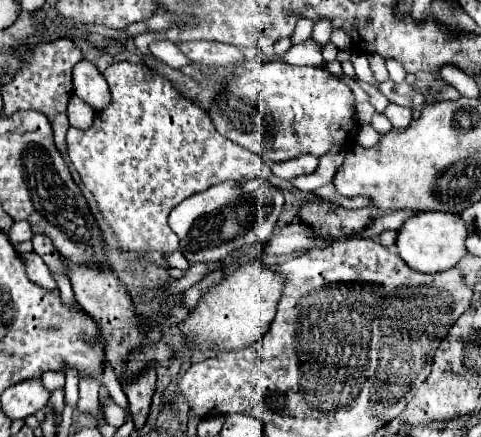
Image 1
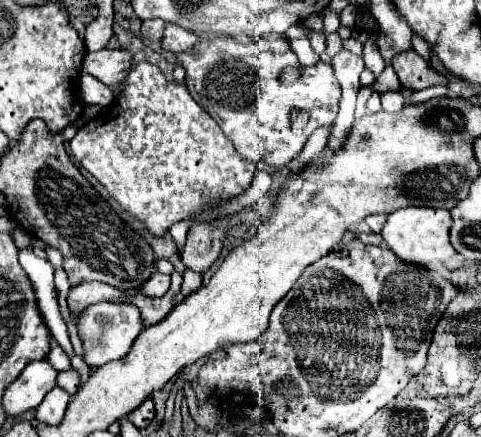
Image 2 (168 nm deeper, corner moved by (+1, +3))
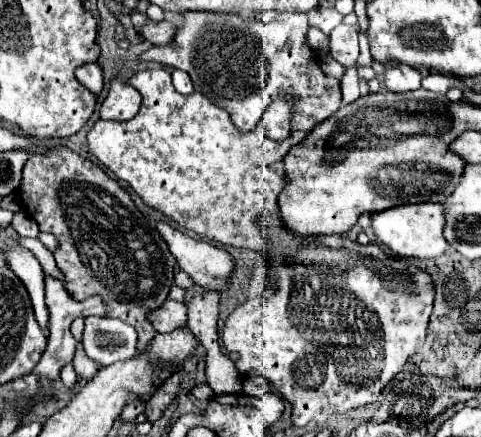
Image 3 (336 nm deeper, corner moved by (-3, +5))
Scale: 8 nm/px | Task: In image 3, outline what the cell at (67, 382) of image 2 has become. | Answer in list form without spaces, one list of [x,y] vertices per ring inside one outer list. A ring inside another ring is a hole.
[[[82,343],[76,347],[76,355],[74,355],[74,359],[72,359],[72,365],[74,365],[76,373],[78,373],[80,377],[84,377],[84,379],[92,379],[92,377],[96,375],[96,371],[102,369],[100,363],[96,363],[96,361],[88,359],[88,355],[84,355]]]

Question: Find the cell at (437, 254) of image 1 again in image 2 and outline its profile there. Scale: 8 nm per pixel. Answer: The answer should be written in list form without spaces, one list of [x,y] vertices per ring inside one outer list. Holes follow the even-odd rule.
[[[404,207],[404,209],[398,209],[396,213],[388,215],[388,221],[380,235],[384,237],[384,245],[390,247],[404,263],[414,263],[414,265],[426,267],[426,265],[434,263],[434,259],[446,261],[456,253],[452,249],[452,243],[448,237],[450,225],[452,225],[450,211],[428,209],[428,207]]]

